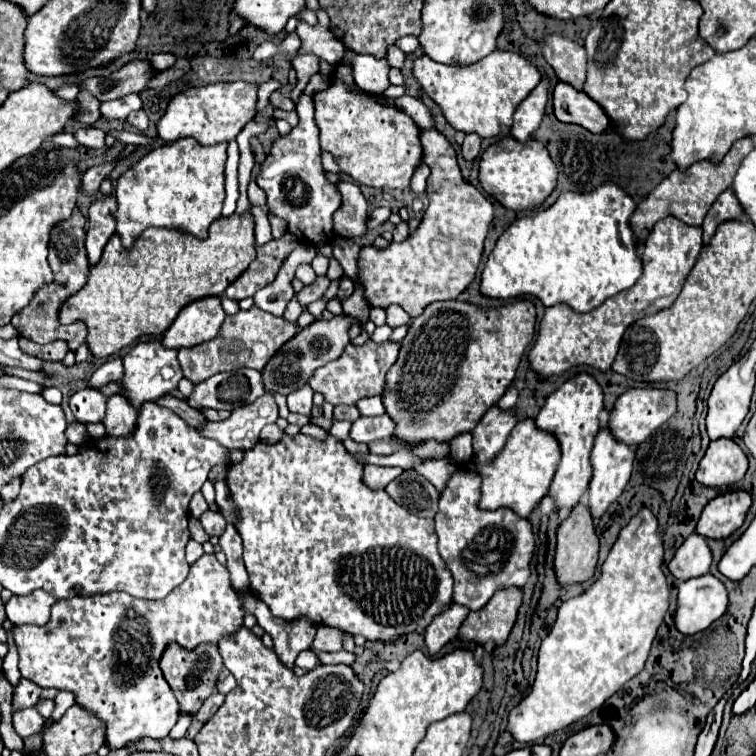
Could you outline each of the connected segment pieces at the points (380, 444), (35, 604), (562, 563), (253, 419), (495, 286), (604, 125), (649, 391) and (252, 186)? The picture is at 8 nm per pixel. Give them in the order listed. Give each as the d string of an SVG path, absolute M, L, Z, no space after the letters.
M372 441L368 447L370 447L370 451L372 451L374 455L380 455L380 457L386 457L386 455L392 455L392 453L394 453L392 445L386 443L386 441Z
M34 591L26 597L12 597L6 603L6 617L14 625L44 625L50 619L50 607L56 599L52 595L46 595L46 591Z
M580 501L558 527L558 545L556 545L556 559L554 559L558 581L562 585L566 585L566 583L572 583L572 581L580 583L580 581L590 579L594 575L594 571L596 571L598 547L600 547L600 543L598 543L592 513L586 507L586 503Z
M270 393L262 395L250 405L238 407L232 411L232 415L226 421L204 421L198 427L198 433L218 441L226 449L234 451L246 451L254 447L258 441L258 435L264 425L274 423L278 419L278 407L276 401L270 397Z
M602 183L588 193L560 193L554 205L516 219L500 235L482 271L480 291L488 297L538 297L544 305L566 303L580 313L592 311L642 275L638 239L630 225L634 211L634 199L616 183Z
M558 83L554 87L554 113L564 123L578 123L592 133L604 133L612 129L612 121L606 111L596 105L584 91L568 87L568 83Z
M632 387L626 393L622 393L610 413L610 429L616 439L620 439L626 445L638 445L642 443L654 429L658 429L662 423L666 423L676 413L676 393L672 389L654 389L654 387Z
M251 179L248 185L247 195L252 205L254 206L266 205L266 194L262 189L258 187L254 179Z

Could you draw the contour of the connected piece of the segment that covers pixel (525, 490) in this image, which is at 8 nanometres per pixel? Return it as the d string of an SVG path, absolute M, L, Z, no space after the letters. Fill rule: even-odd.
M534 419L520 421L508 441L506 447L494 457L490 465L480 467L482 475L482 509L498 509L508 507L516 511L520 517L528 517L540 499L548 493L548 487L556 473L556 463L560 463L560 443L556 443L554 435L548 431L536 431Z

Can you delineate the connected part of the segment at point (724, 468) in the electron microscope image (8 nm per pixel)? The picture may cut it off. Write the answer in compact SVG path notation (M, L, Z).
M716 439L708 445L706 455L702 457L696 481L706 487L722 487L738 483L748 469L748 459L738 443L732 439Z

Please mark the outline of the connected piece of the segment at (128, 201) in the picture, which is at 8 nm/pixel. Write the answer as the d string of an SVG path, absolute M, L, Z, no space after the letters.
M188 137L188 139L178 139L178 141L174 141L174 143L162 145L162 147L158 147L158 149L152 149L150 153L146 153L136 165L132 165L132 167L118 179L116 189L114 189L116 201L118 201L118 209L116 209L116 215L114 215L114 219L116 219L116 231L118 231L118 235L122 237L124 247L132 247L134 239L136 239L144 229L148 229L148 227L182 227L182 231L186 231L186 233L190 233L190 235L196 235L196 237L200 237L200 239L206 239L206 233L208 233L210 223L212 223L214 219L218 219L218 217L220 217L220 211L222 211L222 201L224 201L224 163L226 163L226 143L218 143L218 145L206 147L206 145L196 143L196 139L190 139L190 137Z

